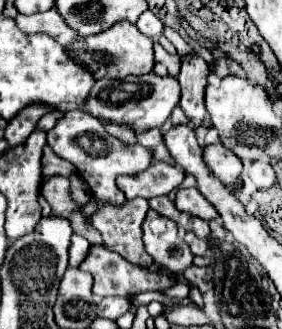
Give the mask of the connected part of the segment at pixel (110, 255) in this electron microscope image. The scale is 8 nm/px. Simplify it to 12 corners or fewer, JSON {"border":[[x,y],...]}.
{"border":[[90,246],[78,268],[92,292],[132,298],[174,284],[104,246]]}

